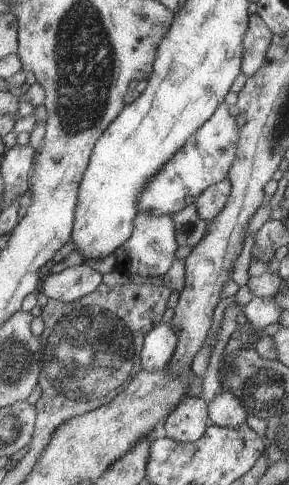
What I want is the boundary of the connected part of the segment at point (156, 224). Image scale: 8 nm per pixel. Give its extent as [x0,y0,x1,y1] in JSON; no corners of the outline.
[114,212,178,276]

